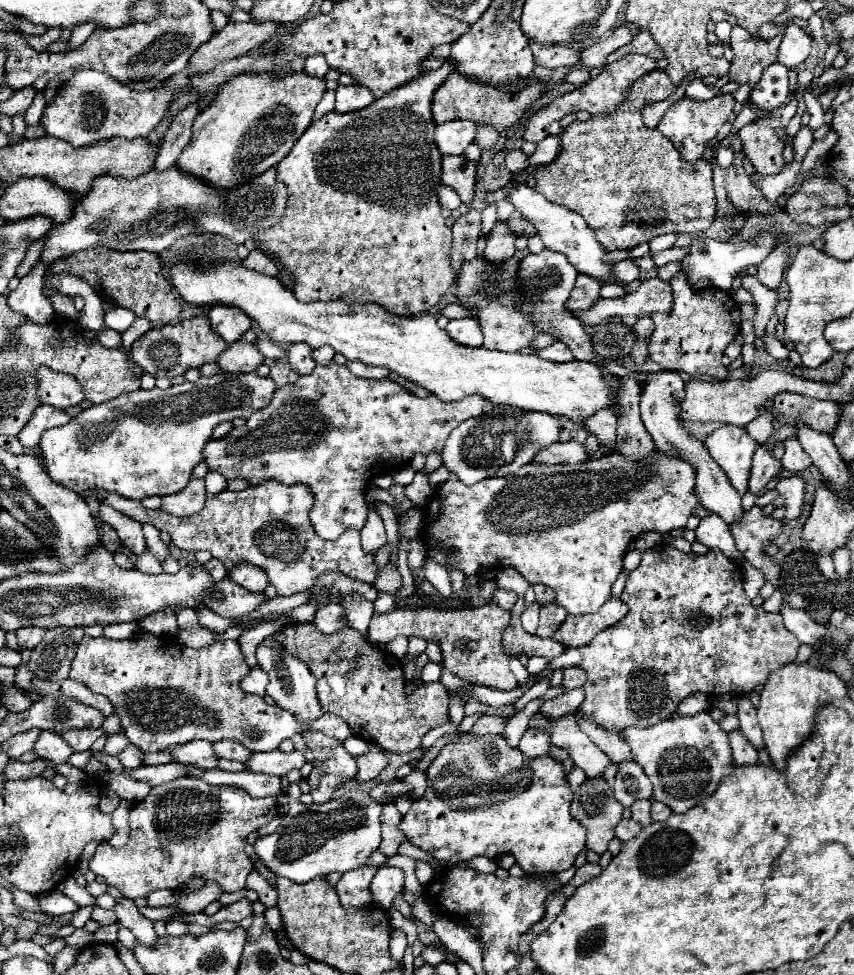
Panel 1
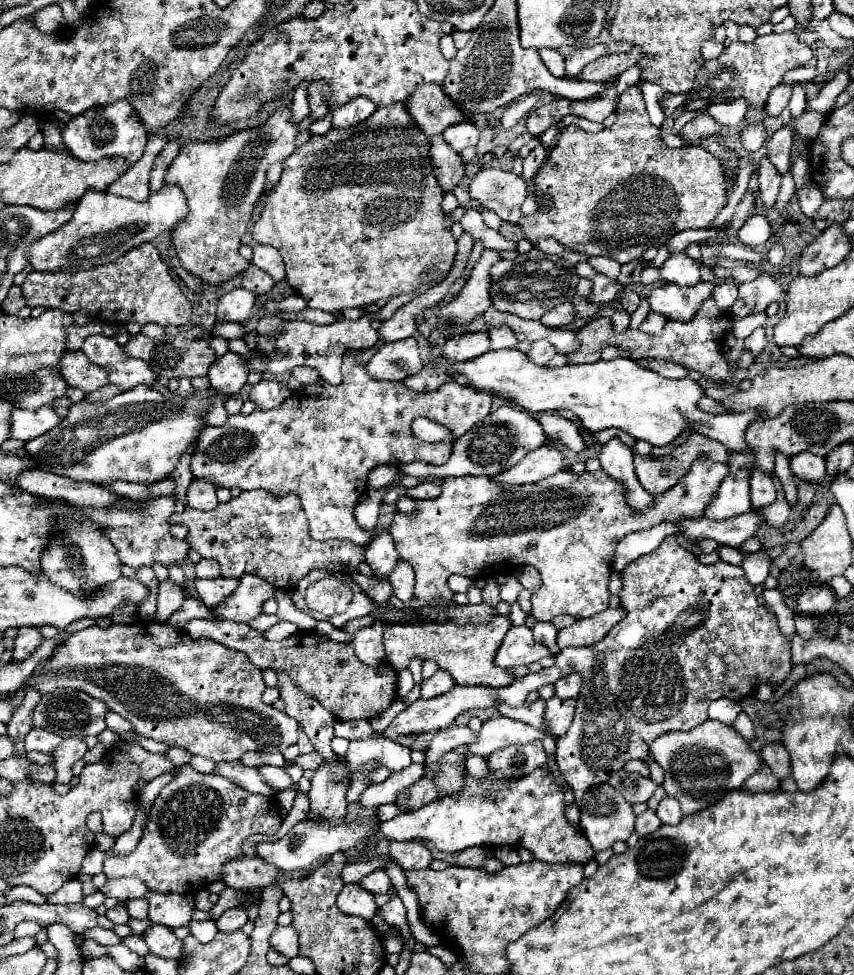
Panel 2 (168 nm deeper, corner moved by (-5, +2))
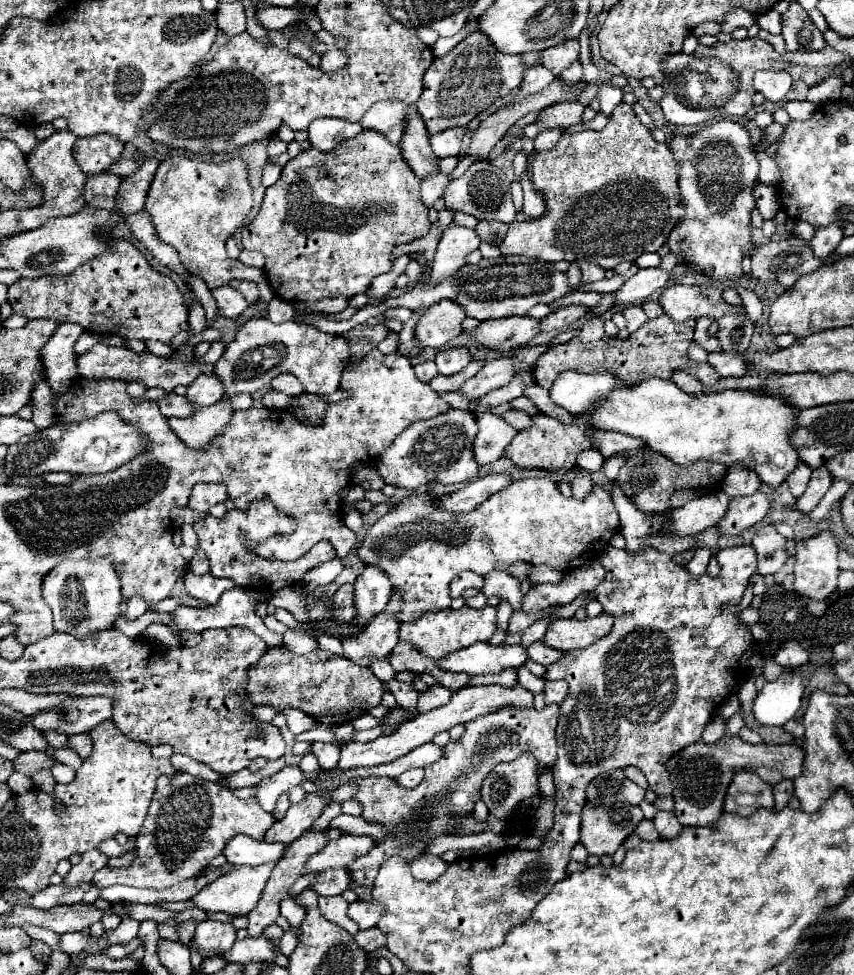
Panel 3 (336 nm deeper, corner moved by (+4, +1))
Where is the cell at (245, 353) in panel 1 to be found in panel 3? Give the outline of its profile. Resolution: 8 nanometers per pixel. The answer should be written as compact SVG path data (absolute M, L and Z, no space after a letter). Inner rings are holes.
M208 373L208 375L200 375L198 379L192 381L192 385L188 387L186 397L190 397L190 401L194 405L206 407L206 405L214 405L222 399L224 395L224 387L222 381L218 381L220 377L216 377L216 373Z

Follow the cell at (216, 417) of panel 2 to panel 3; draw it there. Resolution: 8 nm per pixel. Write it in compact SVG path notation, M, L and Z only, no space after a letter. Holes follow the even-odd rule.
M168 393L162 399L158 399L160 411L166 417L192 417L196 413L196 405L190 403L190 399L186 395L176 395L176 393Z

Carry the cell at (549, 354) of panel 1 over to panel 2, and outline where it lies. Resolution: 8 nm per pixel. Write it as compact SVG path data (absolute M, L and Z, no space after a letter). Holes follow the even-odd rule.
M539 340L539 342L533 342L533 344L531 344L531 348L529 348L529 352L527 352L527 358L529 358L533 364L545 366L555 354L557 354L557 352L555 352L555 348L553 348L551 342Z

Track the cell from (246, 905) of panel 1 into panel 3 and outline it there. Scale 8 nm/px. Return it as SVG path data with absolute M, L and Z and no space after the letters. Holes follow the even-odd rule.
M206 919L196 927L196 933L192 937L192 943L196 943L204 957L212 957L218 953L224 953L230 949L230 945L236 941L236 929L232 923L212 921Z

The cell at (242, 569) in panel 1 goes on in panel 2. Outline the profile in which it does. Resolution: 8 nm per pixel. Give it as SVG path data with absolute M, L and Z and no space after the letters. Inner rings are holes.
M245 574L233 596L229 596L229 600L223 600L223 604L211 608L211 612L221 620L249 622L263 614L263 602L273 596L275 588L271 584L255 574Z

